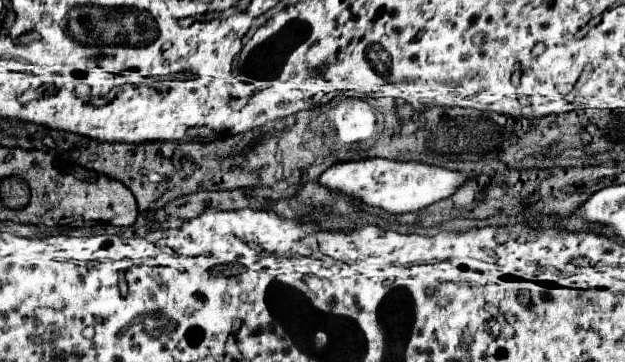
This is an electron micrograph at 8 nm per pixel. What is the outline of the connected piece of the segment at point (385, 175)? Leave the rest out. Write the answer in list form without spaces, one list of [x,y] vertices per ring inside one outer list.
[[[371,158],[371,160],[351,160],[341,162],[323,172],[319,182],[329,190],[339,190],[349,196],[363,200],[369,206],[377,206],[385,212],[403,214],[417,212],[433,202],[445,200],[457,192],[457,188],[467,180],[463,172],[455,172],[441,166],[429,166],[423,162],[399,162],[387,158]]]

